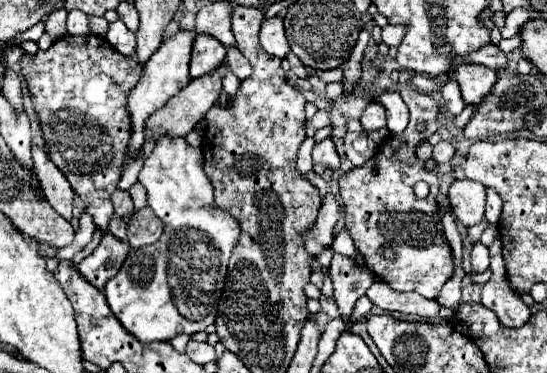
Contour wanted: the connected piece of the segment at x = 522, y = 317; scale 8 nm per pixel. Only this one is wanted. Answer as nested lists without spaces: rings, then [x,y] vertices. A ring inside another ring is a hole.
[[[500,238],[494,240],[490,246],[490,270],[492,278],[482,286],[482,304],[490,308],[502,326],[506,328],[520,328],[530,318],[530,308],[518,298],[518,294],[510,294],[510,286],[506,282],[504,262],[502,262],[502,250],[500,250]]]

